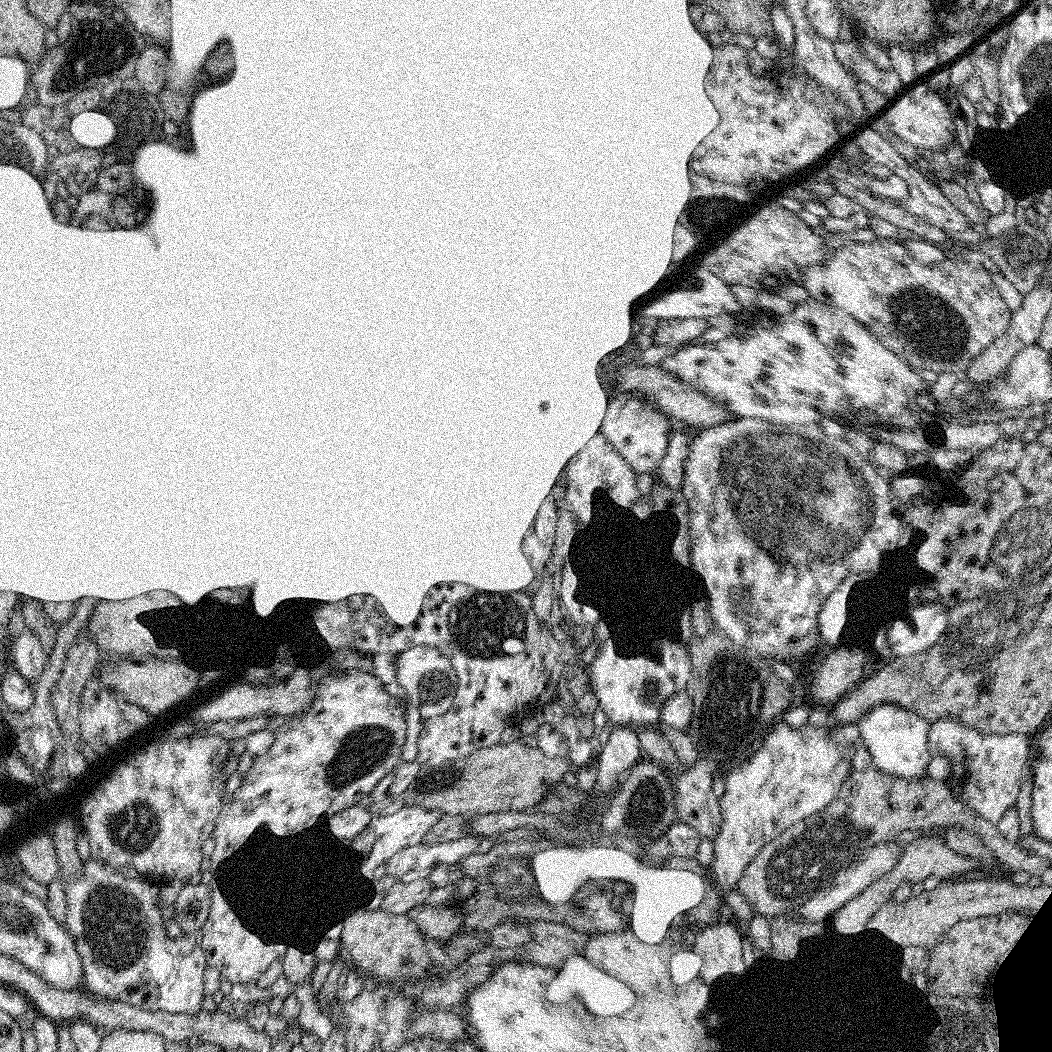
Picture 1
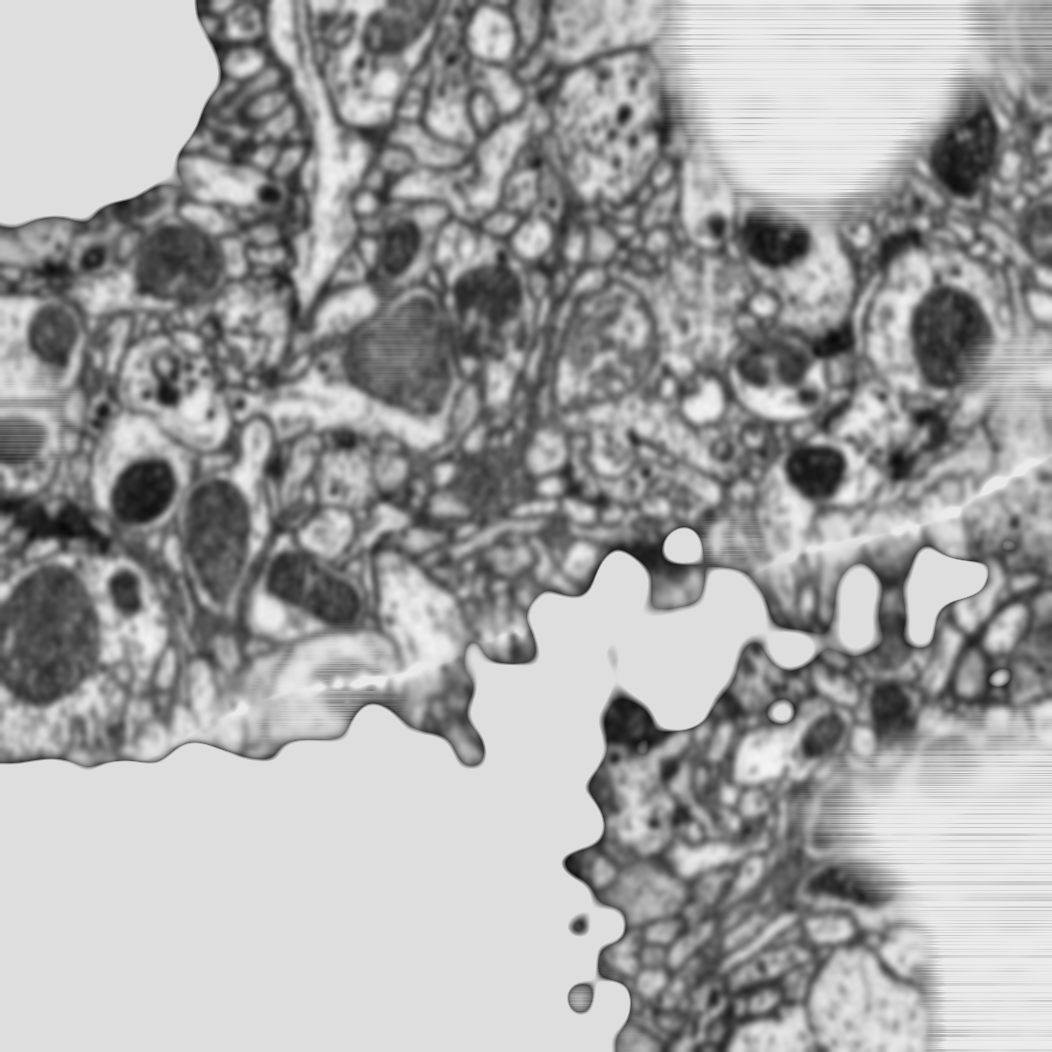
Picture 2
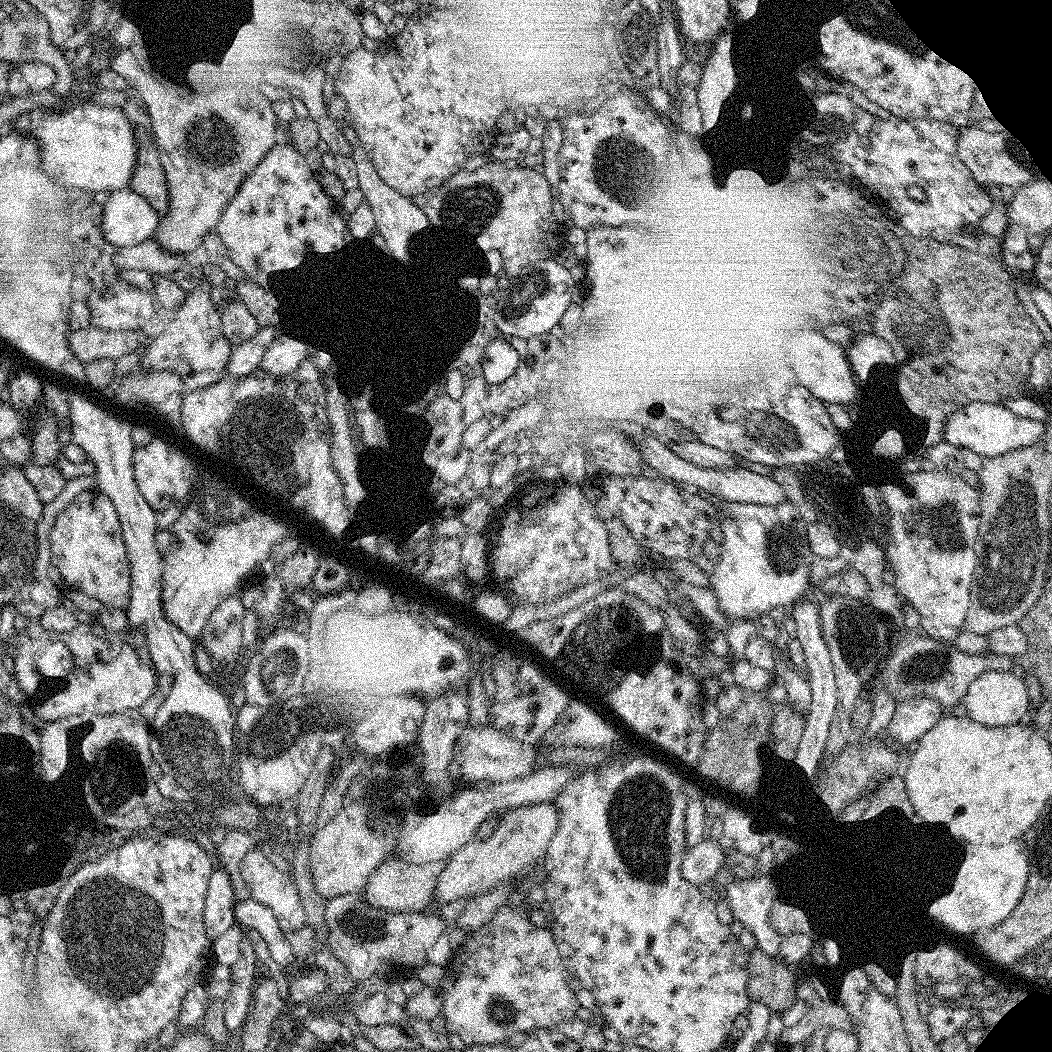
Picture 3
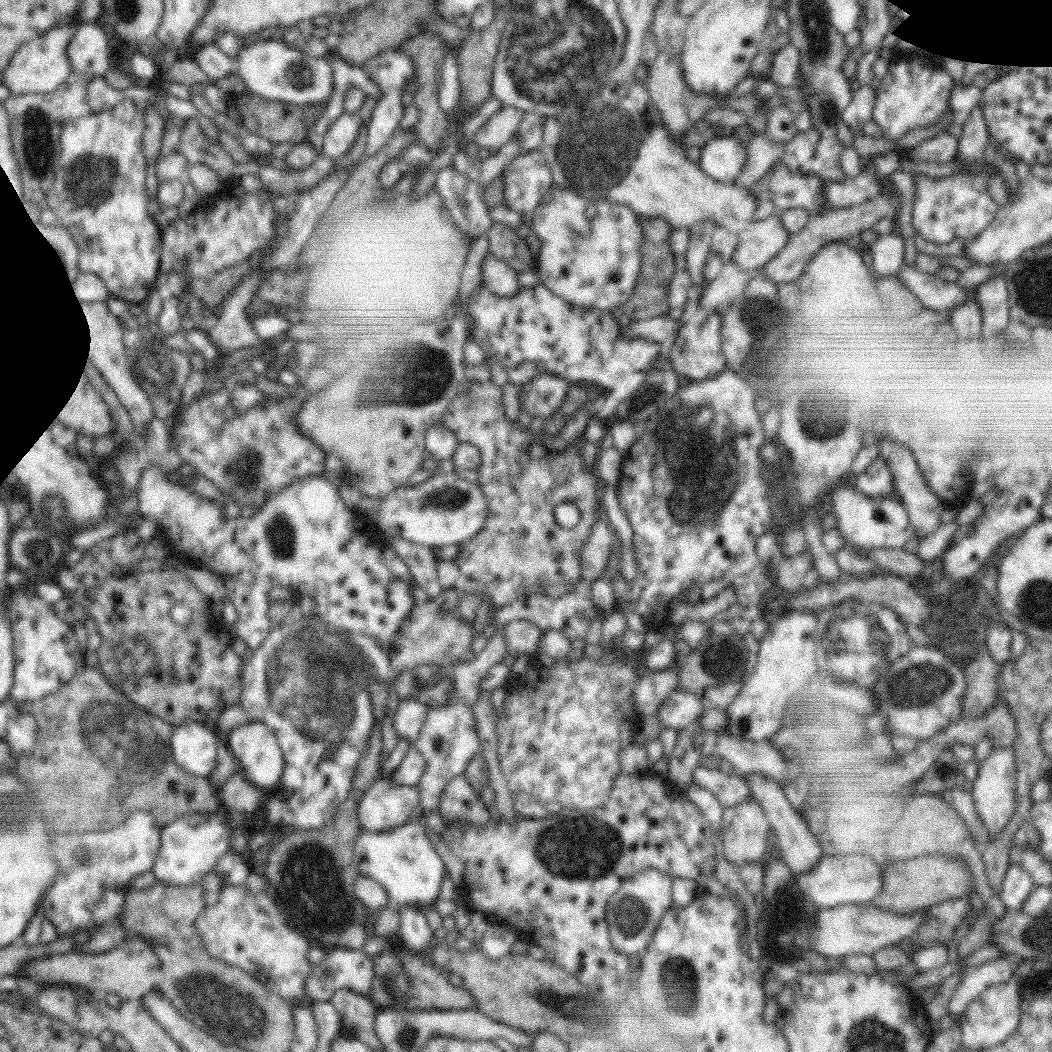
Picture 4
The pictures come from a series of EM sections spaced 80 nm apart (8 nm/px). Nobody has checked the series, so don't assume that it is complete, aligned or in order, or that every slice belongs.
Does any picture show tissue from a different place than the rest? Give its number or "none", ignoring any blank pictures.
none

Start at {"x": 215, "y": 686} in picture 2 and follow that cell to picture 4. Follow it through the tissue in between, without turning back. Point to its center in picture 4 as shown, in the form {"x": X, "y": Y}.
{"x": 992, "y": 794}

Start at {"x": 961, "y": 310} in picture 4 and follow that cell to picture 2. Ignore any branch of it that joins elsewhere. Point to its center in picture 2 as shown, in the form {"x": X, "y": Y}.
{"x": 238, "y": 266}

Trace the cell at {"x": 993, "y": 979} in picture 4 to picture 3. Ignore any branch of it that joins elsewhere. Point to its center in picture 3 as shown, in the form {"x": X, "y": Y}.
{"x": 379, "y": 1009}

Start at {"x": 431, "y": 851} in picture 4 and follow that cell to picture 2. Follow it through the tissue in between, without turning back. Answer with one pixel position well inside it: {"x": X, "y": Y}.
{"x": 813, "y": 732}

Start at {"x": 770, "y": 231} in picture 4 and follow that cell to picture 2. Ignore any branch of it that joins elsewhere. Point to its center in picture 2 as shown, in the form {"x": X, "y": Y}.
{"x": 447, "y": 112}

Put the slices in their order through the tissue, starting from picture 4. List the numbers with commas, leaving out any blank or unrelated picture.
4, 1, 3, 2

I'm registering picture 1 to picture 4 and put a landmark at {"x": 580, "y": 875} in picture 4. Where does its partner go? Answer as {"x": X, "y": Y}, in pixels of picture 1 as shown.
{"x": 488, "y": 653}

